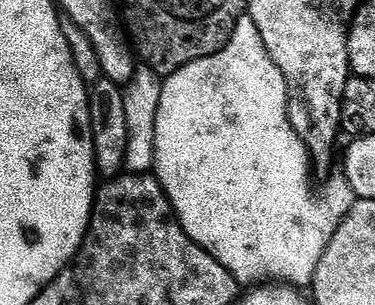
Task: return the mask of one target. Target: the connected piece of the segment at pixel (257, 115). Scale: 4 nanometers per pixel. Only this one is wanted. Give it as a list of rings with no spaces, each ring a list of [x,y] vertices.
[[[249,16],[240,18],[235,26],[233,36],[213,56],[205,56],[201,60],[193,60],[185,64],[177,72],[166,75],[162,79],[161,104],[157,104],[157,128],[155,129],[155,164],[153,173],[163,185],[167,199],[171,202],[171,209],[179,219],[181,228],[195,243],[209,256],[213,256],[223,265],[240,284],[261,284],[266,280],[278,280],[283,284],[290,284],[296,288],[310,283],[313,272],[329,244],[335,229],[345,213],[344,203],[326,202],[323,198],[315,198],[311,191],[311,165],[313,159],[303,140],[297,136],[291,117],[287,115],[289,98],[287,99],[287,78],[283,75],[284,67],[274,62],[257,32],[257,24]]]

